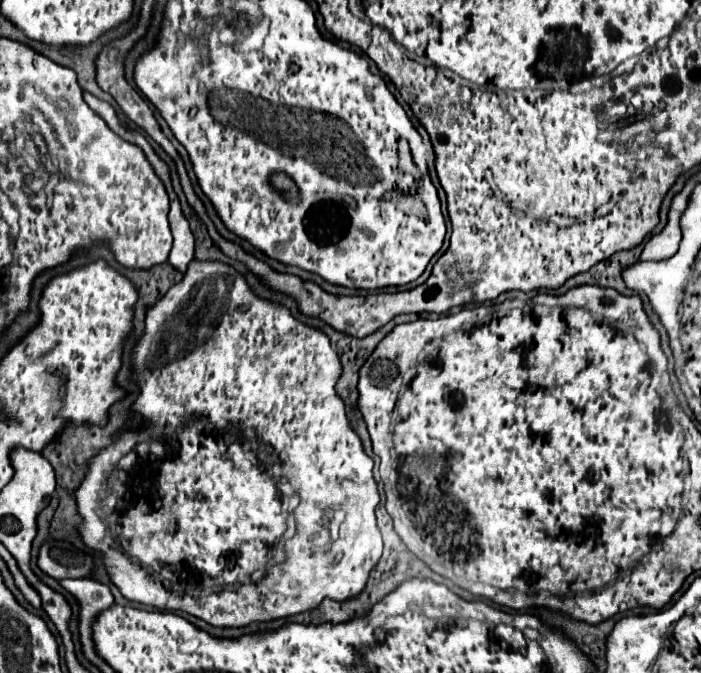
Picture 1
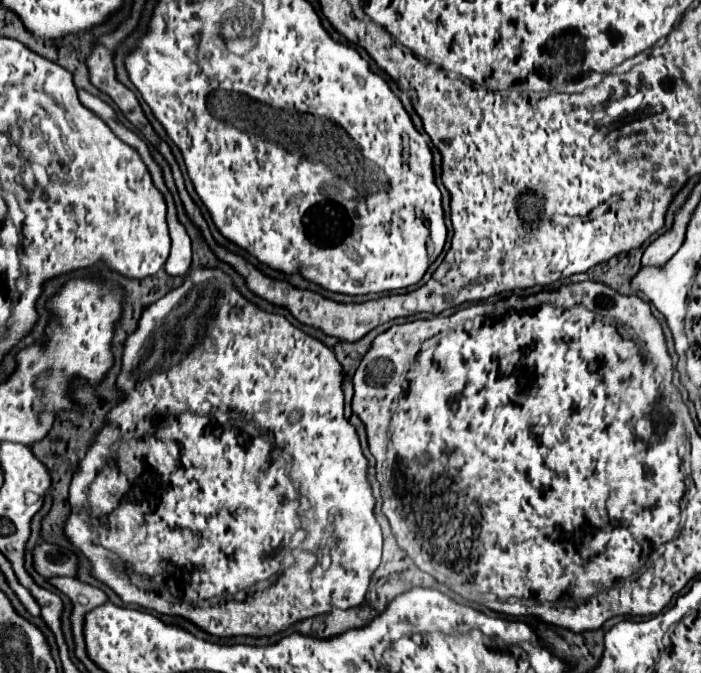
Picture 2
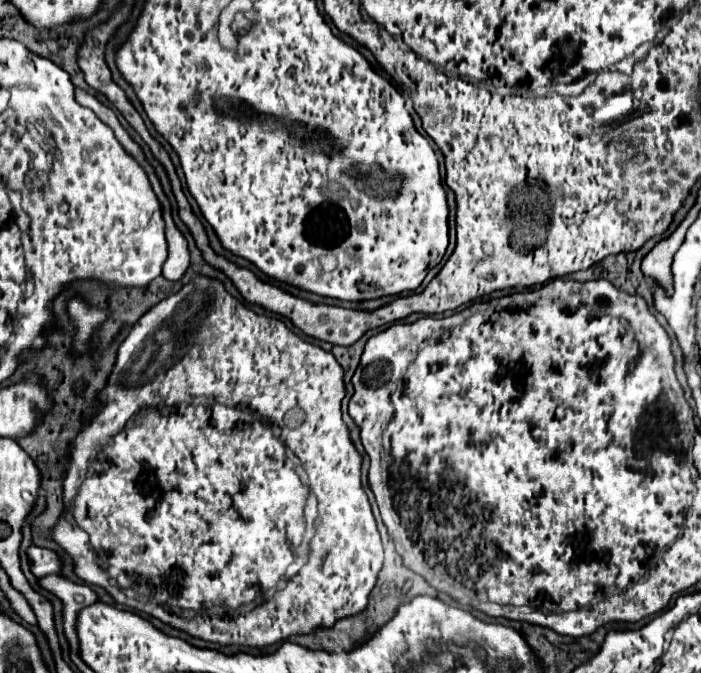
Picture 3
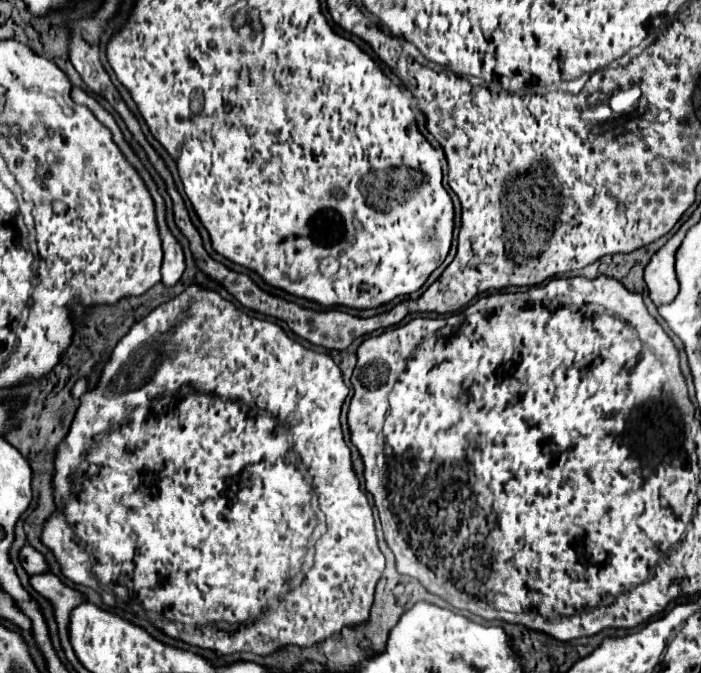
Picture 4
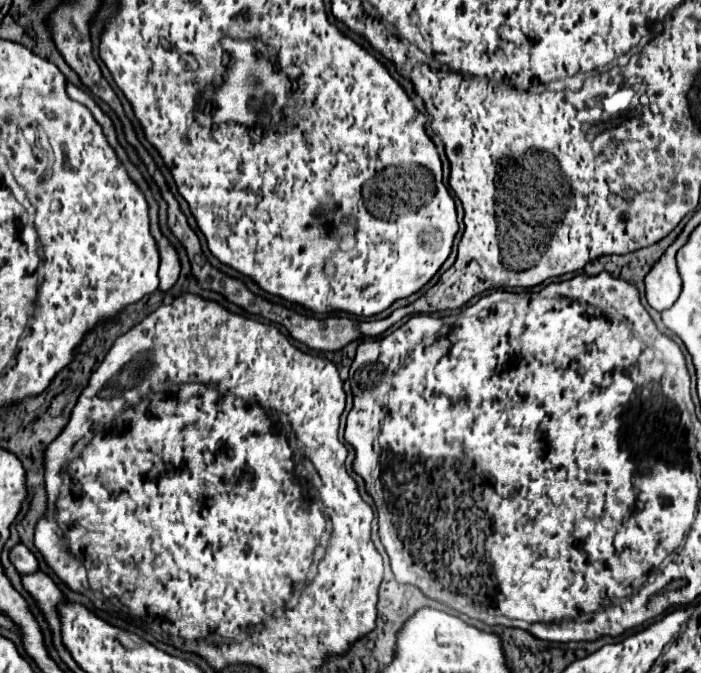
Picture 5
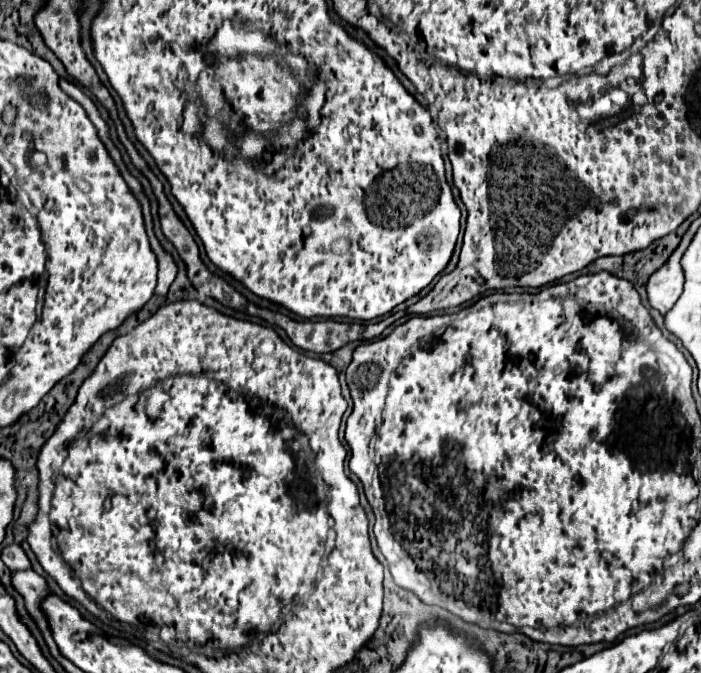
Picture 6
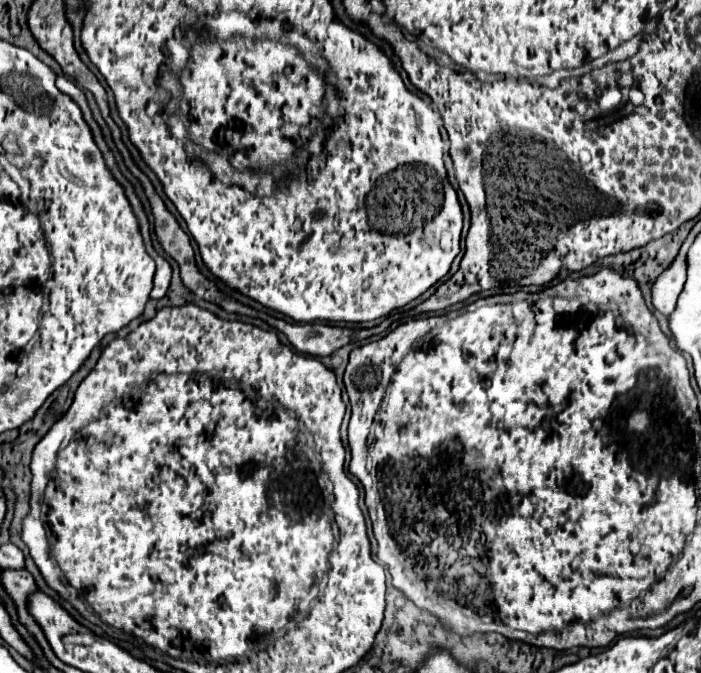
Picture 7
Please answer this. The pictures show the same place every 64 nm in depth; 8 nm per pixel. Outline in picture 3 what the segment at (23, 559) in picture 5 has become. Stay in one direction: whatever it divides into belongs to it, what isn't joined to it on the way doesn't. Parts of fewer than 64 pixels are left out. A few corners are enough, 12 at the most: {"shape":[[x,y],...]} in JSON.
{"shape":[[30,546],[30,572],[36,578],[60,574],[56,552]]}

